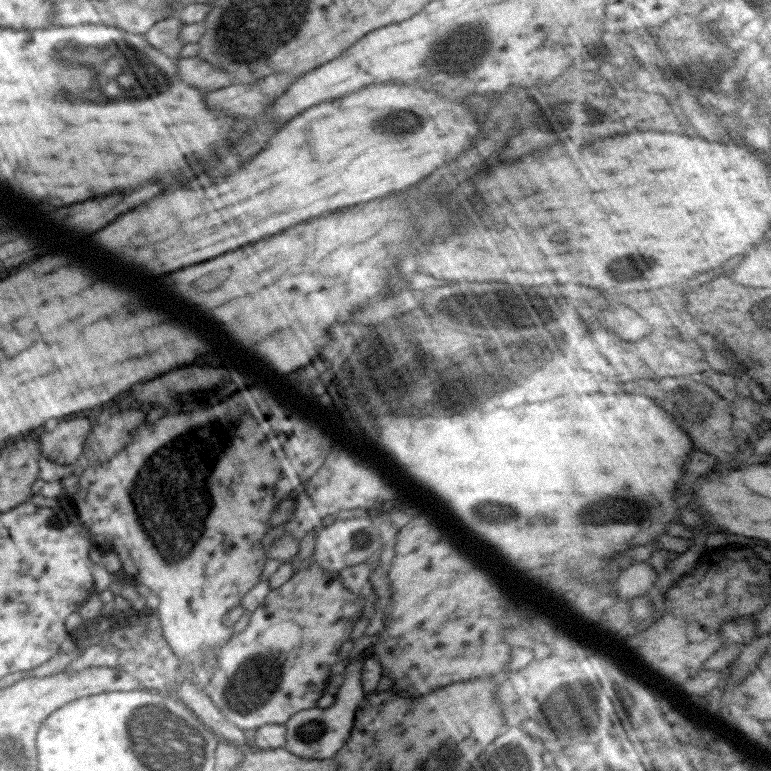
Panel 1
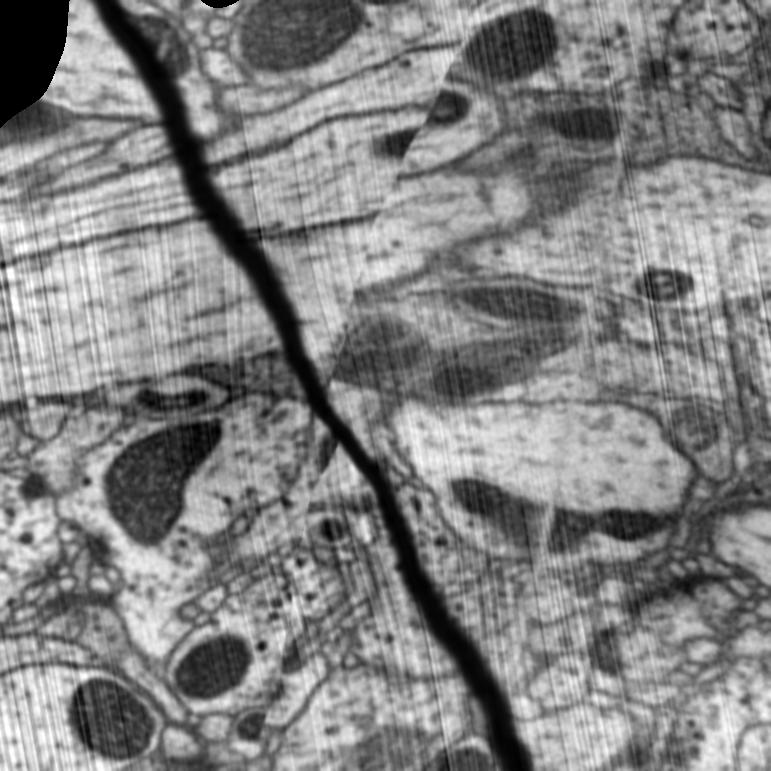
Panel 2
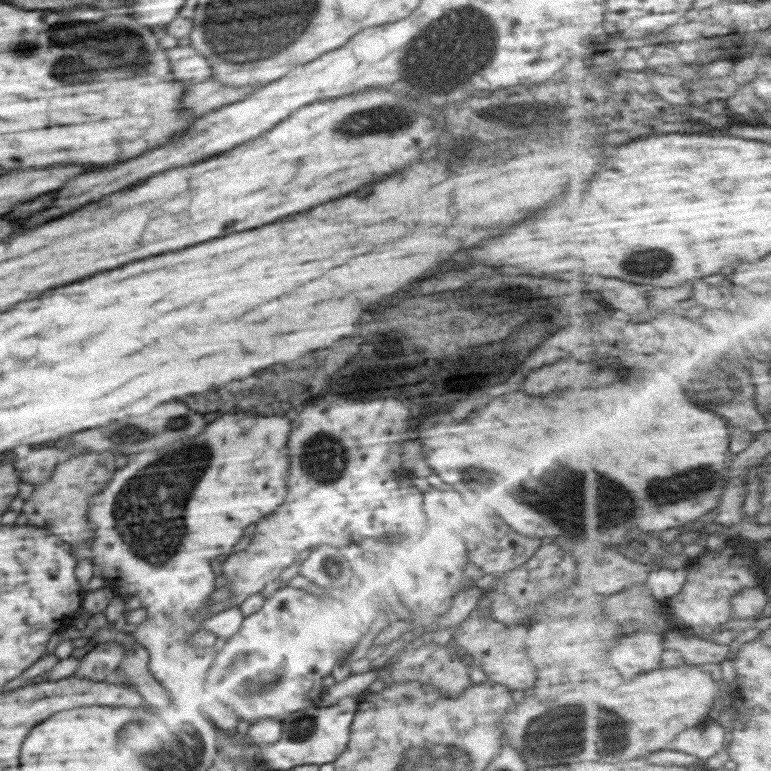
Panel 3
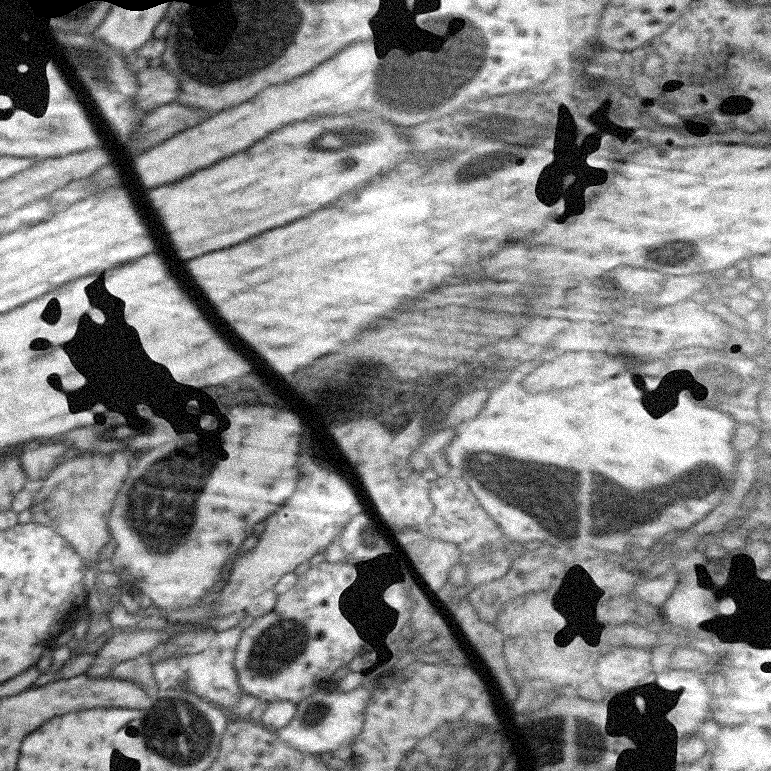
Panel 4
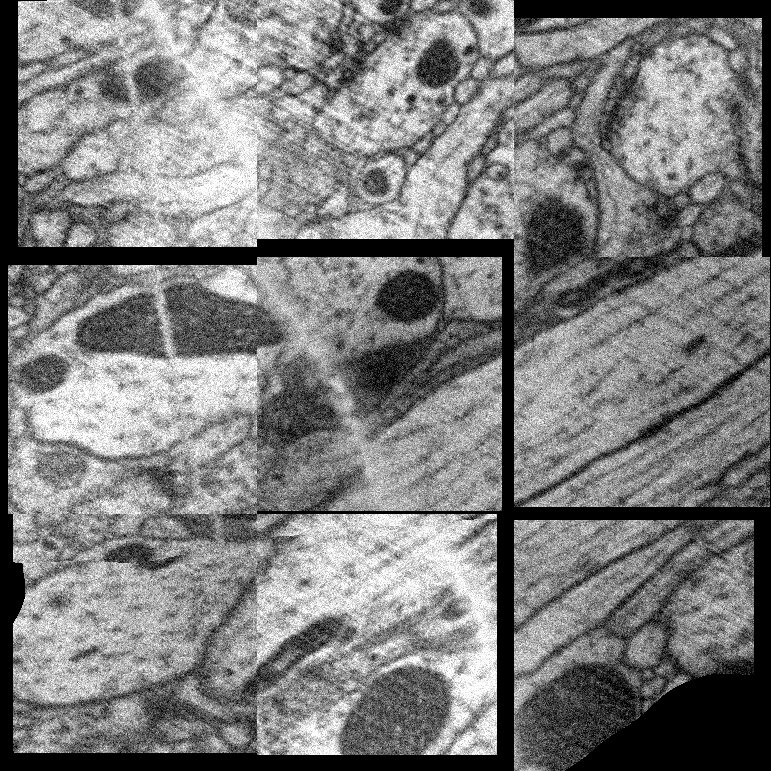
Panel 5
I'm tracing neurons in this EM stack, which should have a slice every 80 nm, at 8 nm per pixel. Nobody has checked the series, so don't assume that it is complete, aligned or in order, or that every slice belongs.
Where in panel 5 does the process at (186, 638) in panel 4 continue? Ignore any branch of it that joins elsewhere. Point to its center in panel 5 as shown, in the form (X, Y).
(513, 63)

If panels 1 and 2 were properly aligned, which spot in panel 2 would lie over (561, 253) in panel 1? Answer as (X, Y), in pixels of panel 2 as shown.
(588, 258)

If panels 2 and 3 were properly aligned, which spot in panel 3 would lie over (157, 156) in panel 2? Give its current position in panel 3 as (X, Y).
(92, 202)

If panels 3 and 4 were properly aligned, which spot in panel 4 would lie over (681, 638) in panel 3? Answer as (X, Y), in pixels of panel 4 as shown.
(666, 646)

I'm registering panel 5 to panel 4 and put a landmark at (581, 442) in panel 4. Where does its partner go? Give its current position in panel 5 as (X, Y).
(181, 382)

